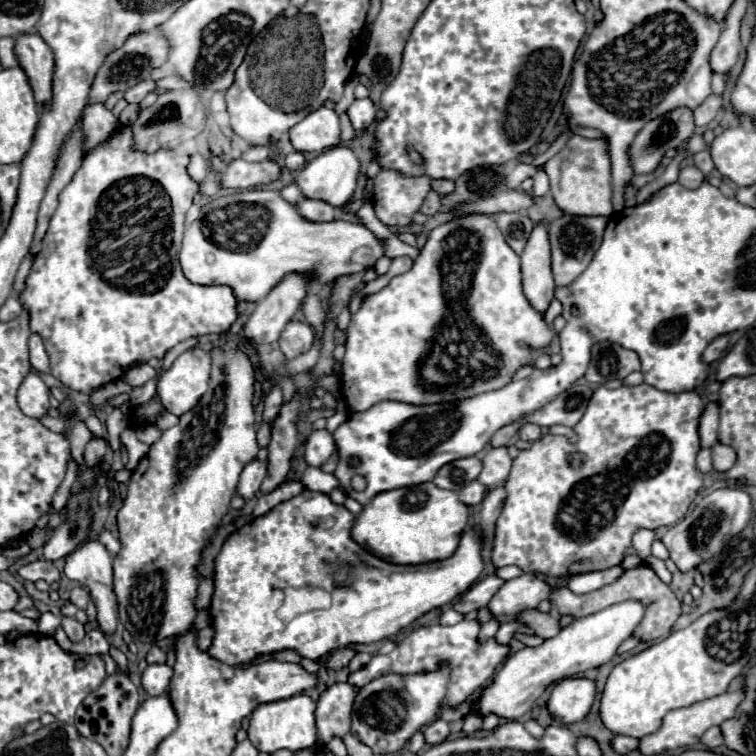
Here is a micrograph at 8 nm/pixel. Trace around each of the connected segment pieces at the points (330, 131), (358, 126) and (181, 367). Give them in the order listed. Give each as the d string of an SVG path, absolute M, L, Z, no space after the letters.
M321 106L305 120L295 124L295 128L289 130L289 138L297 152L323 152L327 148L339 146L339 116L335 110Z
M363 98L363 100L355 100L349 110L347 110L349 118L351 118L351 124L355 130L367 130L373 122L375 122L375 104L369 100L369 98Z
M191 348L183 352L169 370L161 372L157 382L157 396L163 408L181 416L191 410L209 386L211 352L205 348Z

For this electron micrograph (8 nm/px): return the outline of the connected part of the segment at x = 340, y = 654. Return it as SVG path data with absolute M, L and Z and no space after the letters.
M341 648L341 650L335 650L327 660L325 660L325 668L331 668L331 670L341 670L349 664L349 660L355 656L355 652L351 648Z

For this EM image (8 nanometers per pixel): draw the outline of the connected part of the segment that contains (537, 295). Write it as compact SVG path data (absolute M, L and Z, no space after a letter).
M537 222L527 246L521 254L521 272L523 272L523 292L535 310L541 314L547 310L553 300L553 272L551 272L551 242L549 226Z

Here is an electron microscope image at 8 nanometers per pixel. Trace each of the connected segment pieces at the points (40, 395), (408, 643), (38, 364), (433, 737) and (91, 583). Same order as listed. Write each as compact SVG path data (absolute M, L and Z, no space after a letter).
M31 372L23 380L23 384L19 386L19 392L17 392L17 402L19 402L19 408L25 416L43 418L47 414L47 410L49 410L49 388L39 378L39 374Z
M463 620L455 626L435 624L435 626L417 628L401 644L397 644L397 648L391 654L387 654L387 656L375 654L373 660L365 668L351 672L347 682L351 686L361 688L361 686L369 684L371 680L385 676L385 674L391 674L391 672L395 672L395 674L427 672L427 670L435 670L439 666L439 662L447 660L451 664L451 680L449 680L449 690L447 690L445 702L455 706L455 704L463 702L469 694L473 694L475 690L489 684L491 676L495 672L495 666L501 664L507 656L507 646L501 646L495 640L489 640L483 646L479 646L477 634L479 634L479 624L475 620Z
M31 336L29 340L29 360L31 360L31 366L41 372L41 374L49 374L51 372L51 362L49 362L49 356L45 352L45 346L43 346L43 340L39 336Z
M435 720L423 728L423 736L427 744L441 744L449 736L449 724L445 720Z
M87 540L83 542L79 548L75 548L67 558L65 558L65 568L63 568L65 576L69 580L79 582L81 586L85 586L97 606L97 622L101 626L103 632L111 634L115 632L117 626L117 604L115 604L115 594L113 594L113 584L111 584L111 576L113 576L113 568L111 568L111 554L107 552L107 548L99 542L99 540Z

